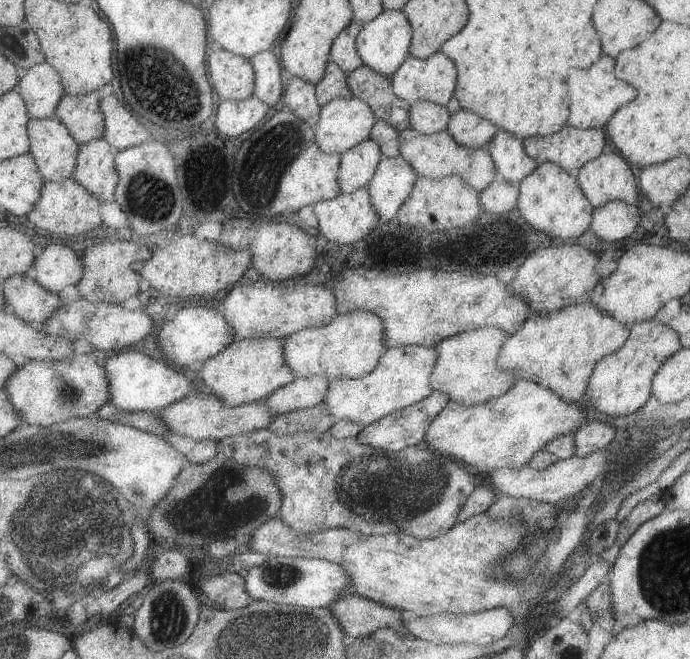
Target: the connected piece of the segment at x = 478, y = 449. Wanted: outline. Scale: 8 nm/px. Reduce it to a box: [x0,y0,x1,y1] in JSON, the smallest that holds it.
[425,379,585,476]

